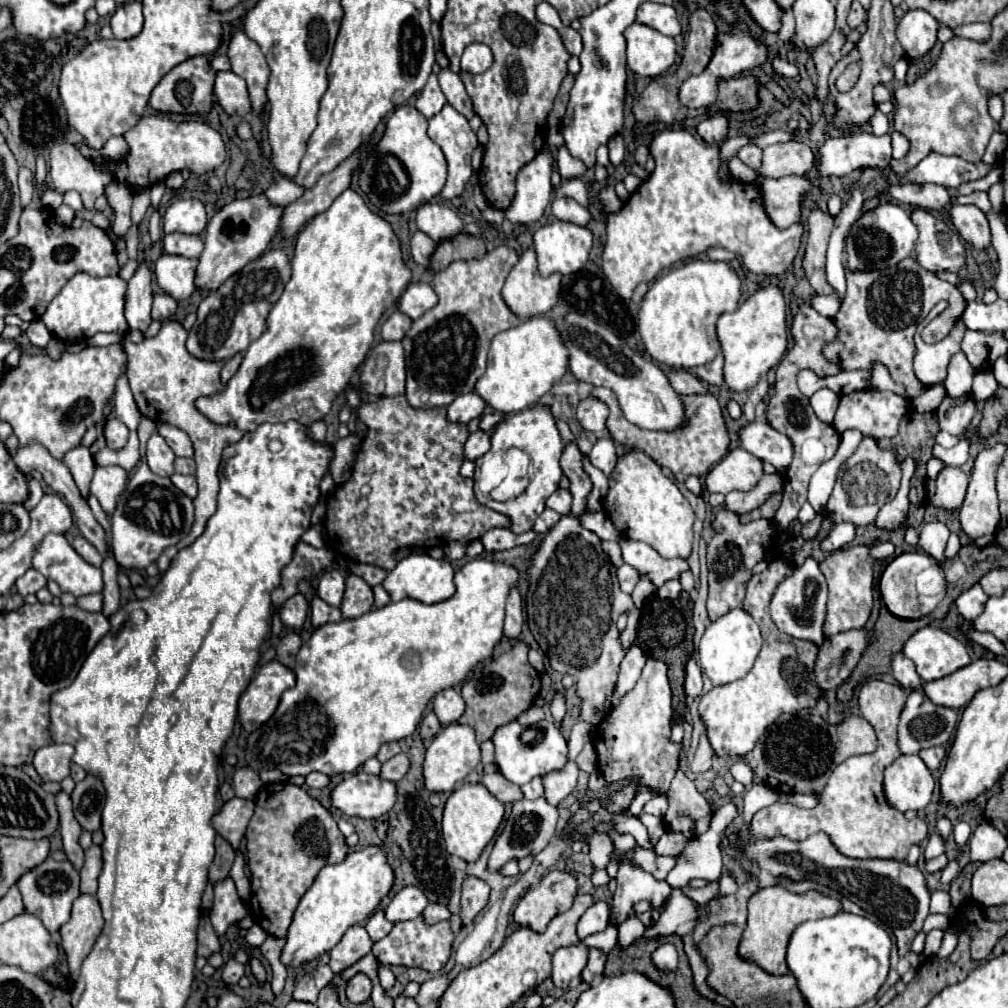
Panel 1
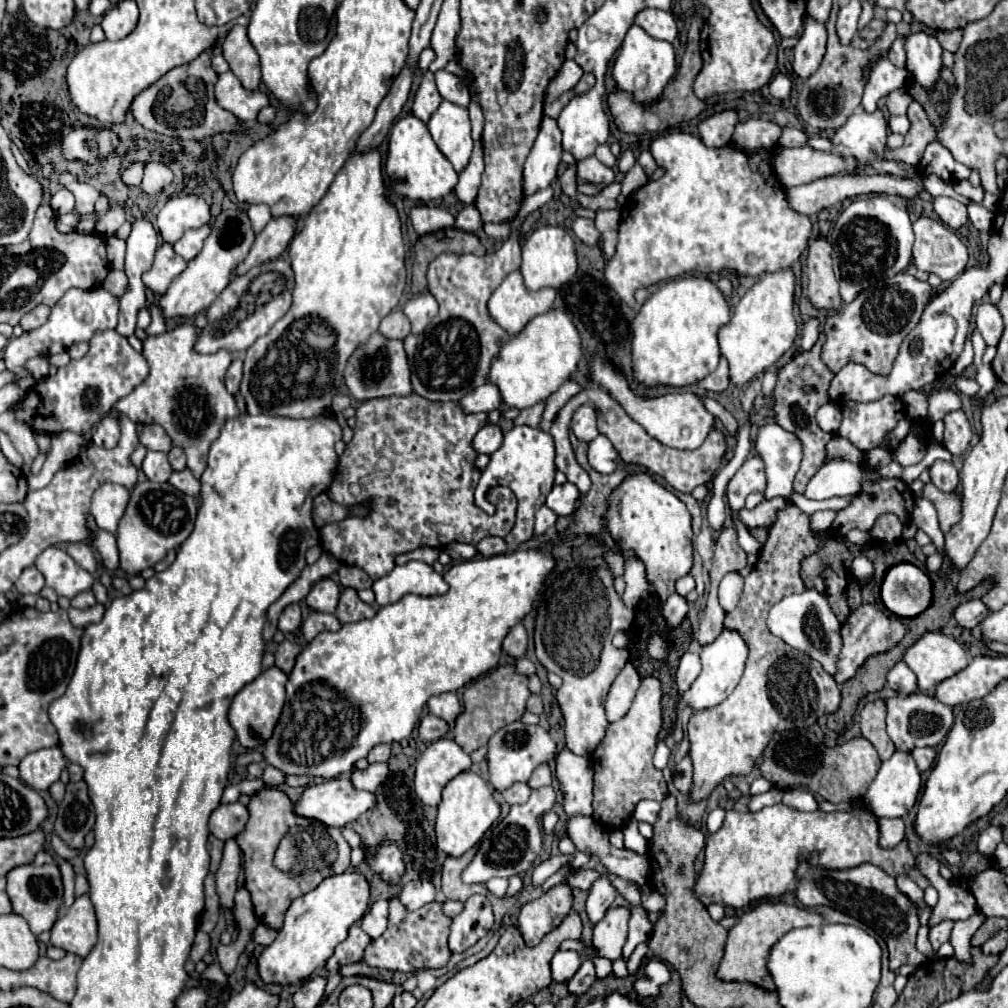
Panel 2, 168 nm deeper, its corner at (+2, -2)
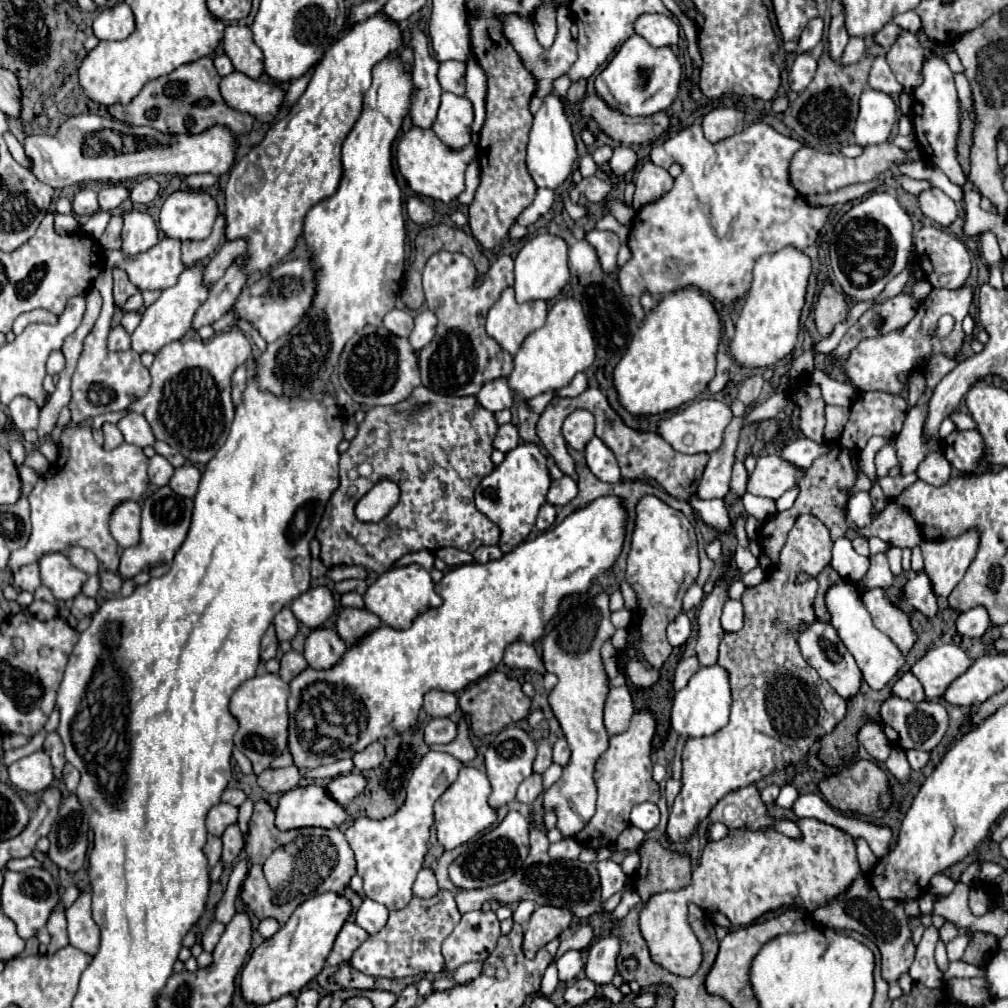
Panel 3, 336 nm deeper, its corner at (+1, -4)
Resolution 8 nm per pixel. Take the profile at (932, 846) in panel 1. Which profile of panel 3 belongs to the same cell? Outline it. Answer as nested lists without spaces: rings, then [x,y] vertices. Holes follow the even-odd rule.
[[[928,927],[924,931],[920,945],[916,947],[916,959],[908,971],[914,981],[924,983],[926,987],[944,987],[946,985],[944,973],[936,967],[936,961],[934,961],[936,941],[938,941],[938,931],[934,927]]]

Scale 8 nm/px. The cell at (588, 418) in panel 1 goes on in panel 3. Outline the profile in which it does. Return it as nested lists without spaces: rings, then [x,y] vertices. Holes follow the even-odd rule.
[[[584,409],[570,413],[566,417],[564,425],[562,425],[562,435],[572,449],[582,451],[586,447],[586,443],[594,437],[594,417],[592,417],[592,413],[588,413]]]

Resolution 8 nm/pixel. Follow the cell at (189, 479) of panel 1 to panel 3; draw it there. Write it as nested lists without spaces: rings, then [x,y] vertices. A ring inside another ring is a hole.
[[[186,463],[186,465],[176,469],[176,473],[174,473],[174,477],[170,479],[168,485],[170,485],[172,491],[176,491],[182,497],[194,497],[196,491],[198,491],[200,479],[202,479],[202,473],[194,465]]]

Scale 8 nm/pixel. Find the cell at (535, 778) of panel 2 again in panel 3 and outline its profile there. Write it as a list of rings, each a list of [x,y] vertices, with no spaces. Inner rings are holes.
[[[542,739],[542,741],[538,741],[538,755],[536,755],[532,769],[536,773],[544,773],[550,765],[552,765],[552,745],[548,739]]]

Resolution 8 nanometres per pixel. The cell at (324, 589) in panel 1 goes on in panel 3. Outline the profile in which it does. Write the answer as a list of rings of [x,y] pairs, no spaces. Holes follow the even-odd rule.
[[[316,587],[294,599],[290,609],[302,625],[316,629],[334,613],[334,599],[328,587]]]

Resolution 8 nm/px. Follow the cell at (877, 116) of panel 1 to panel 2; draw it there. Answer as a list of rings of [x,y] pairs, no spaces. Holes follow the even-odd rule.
[[[879,59],[875,69],[871,71],[867,85],[865,85],[865,93],[863,93],[863,101],[861,101],[863,109],[867,113],[875,113],[877,101],[881,97],[889,95],[891,91],[905,87],[907,77],[909,77],[907,69],[895,67],[889,59]]]

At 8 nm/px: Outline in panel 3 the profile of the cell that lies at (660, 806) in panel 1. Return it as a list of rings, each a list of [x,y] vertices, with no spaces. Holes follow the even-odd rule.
[[[640,803],[630,813],[630,823],[642,831],[652,831],[660,821],[660,811],[654,803]]]

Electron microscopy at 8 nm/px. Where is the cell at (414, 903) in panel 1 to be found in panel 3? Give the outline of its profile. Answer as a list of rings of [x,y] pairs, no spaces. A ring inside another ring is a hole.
[[[424,867],[416,881],[414,881],[414,895],[416,897],[422,897],[422,899],[430,899],[438,893],[438,883],[436,883],[436,877],[434,877],[434,871]]]

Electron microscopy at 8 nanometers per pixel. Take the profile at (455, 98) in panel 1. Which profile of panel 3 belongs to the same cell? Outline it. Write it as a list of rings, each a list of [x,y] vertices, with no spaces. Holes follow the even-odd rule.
[[[460,61],[440,63],[438,81],[440,81],[442,91],[450,91],[454,95],[464,95],[464,73],[466,73],[466,63],[460,63]]]

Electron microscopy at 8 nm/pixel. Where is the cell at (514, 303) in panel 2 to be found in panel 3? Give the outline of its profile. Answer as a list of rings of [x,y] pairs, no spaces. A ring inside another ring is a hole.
[[[506,289],[502,297],[494,303],[486,319],[486,331],[504,351],[516,355],[522,341],[528,333],[542,327],[546,321],[546,301],[532,301],[532,303],[516,303],[514,289]]]

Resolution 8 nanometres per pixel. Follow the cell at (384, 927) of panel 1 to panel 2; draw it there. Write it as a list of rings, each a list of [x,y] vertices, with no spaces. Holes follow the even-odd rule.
[[[377,901],[369,907],[369,911],[365,913],[365,917],[361,919],[361,929],[371,935],[373,939],[375,937],[381,937],[383,931],[387,929],[387,915],[389,915],[389,903],[387,901]]]

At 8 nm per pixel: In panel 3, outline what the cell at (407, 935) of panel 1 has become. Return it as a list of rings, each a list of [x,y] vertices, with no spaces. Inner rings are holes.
[[[440,889],[432,899],[412,899],[404,909],[392,911],[388,923],[354,951],[350,965],[372,977],[400,979],[418,973],[440,973],[444,969],[444,957],[440,953],[442,941],[452,933],[460,921],[460,911],[456,909],[454,893]]]

